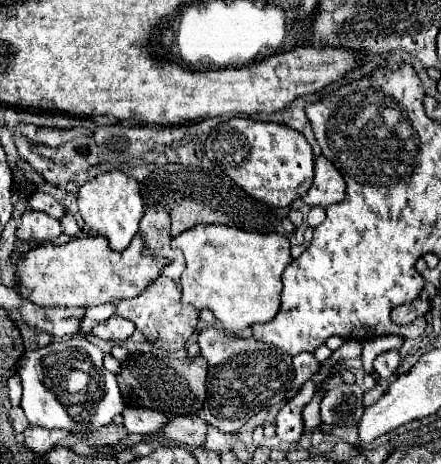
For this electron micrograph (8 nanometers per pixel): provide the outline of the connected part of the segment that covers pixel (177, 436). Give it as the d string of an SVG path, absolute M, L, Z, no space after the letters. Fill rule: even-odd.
M185 415L167 421L161 429L161 435L179 445L201 447L205 441L205 431L207 431L207 423L199 415Z

